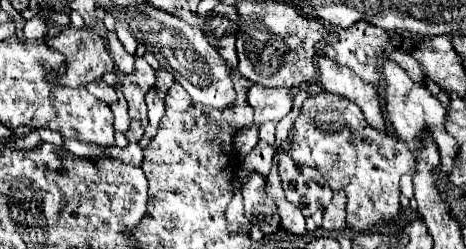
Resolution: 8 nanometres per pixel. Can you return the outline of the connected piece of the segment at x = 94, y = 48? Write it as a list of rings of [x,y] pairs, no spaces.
[[[66,26],[58,36],[48,38],[50,48],[66,56],[64,76],[54,76],[58,84],[64,86],[86,86],[90,80],[102,78],[104,72],[114,70],[114,60],[110,60],[106,40],[92,28]]]

